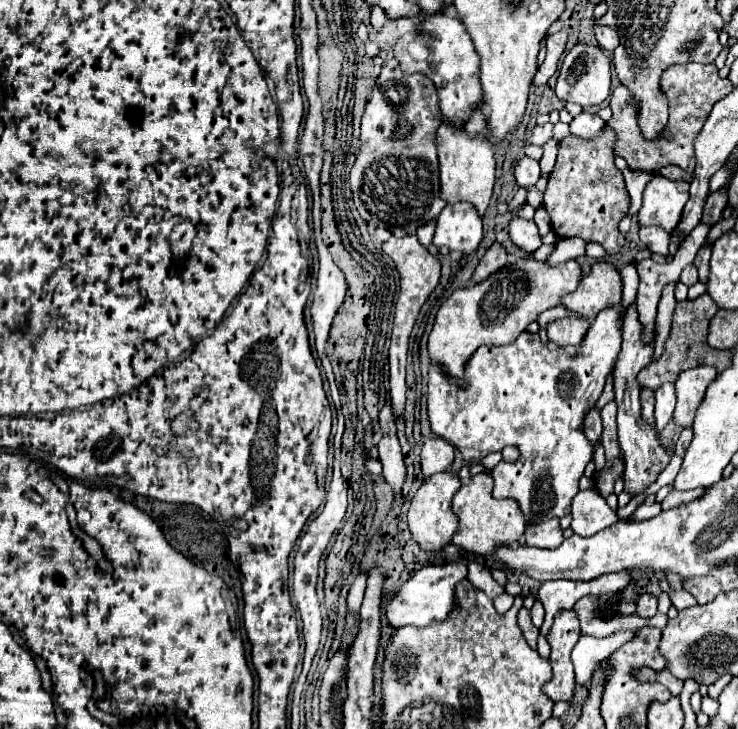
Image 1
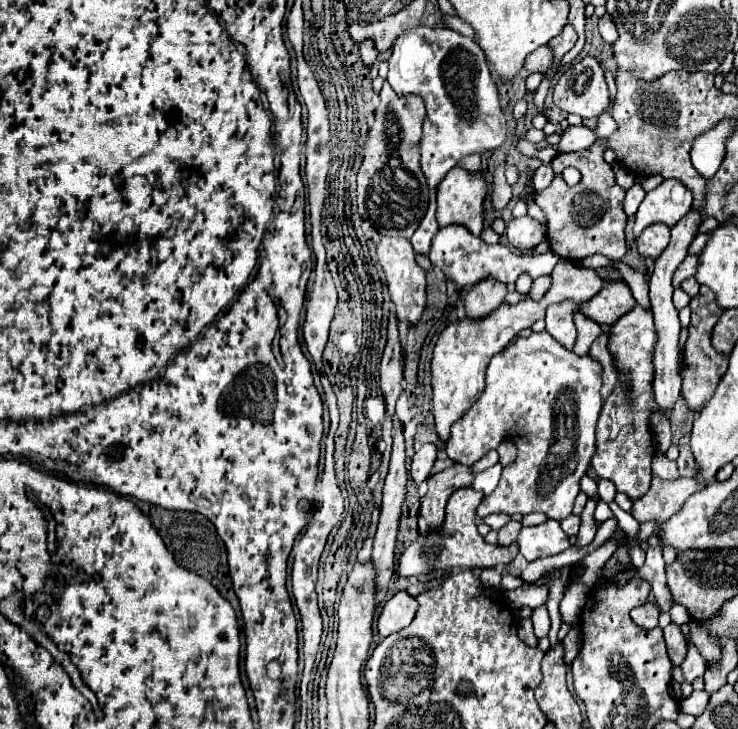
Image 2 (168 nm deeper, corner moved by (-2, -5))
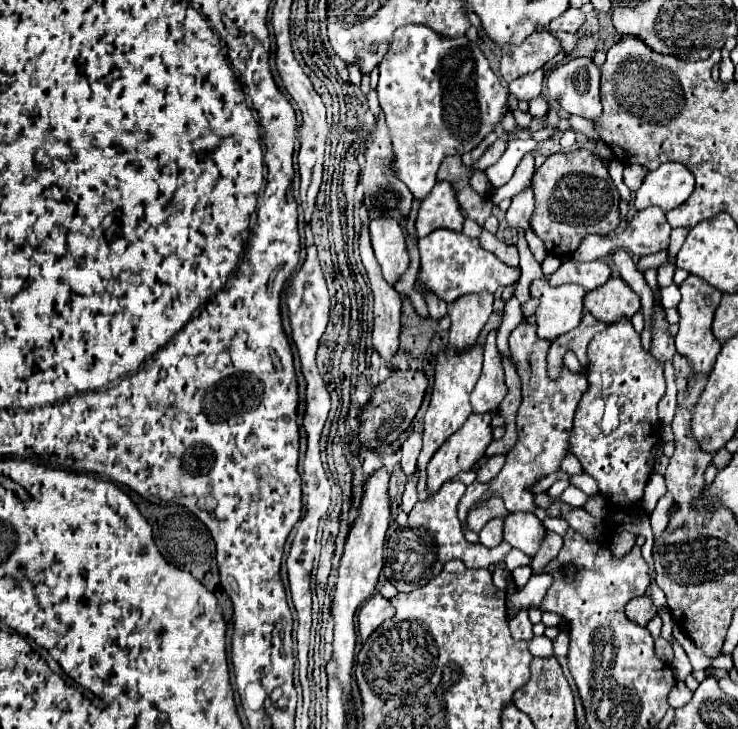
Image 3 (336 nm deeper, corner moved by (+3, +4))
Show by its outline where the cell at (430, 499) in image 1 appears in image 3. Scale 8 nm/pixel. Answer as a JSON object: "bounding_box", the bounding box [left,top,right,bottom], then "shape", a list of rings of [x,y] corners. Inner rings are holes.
{"bounding_box":[428,414,492,494],"shape":[[[472,414],[462,428],[458,428],[432,456],[428,464],[428,494],[434,494],[440,490],[440,486],[446,480],[452,480],[460,470],[472,470],[472,466],[478,462],[478,458],[484,456],[486,446],[492,442],[492,426],[490,426],[492,414]]]}

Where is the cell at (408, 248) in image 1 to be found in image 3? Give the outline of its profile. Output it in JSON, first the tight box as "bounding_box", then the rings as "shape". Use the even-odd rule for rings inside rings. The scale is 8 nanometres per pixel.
{"bounding_box":[370,218,410,286],"shape":[[[374,218],[370,220],[370,238],[376,260],[382,268],[382,276],[388,284],[394,286],[394,282],[406,272],[410,264],[402,228],[396,224],[396,220]]]}

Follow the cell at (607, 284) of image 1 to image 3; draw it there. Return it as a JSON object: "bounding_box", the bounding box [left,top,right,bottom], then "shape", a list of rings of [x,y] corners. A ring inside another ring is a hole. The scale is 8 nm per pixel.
{"bounding_box":[584,278,640,324],"shape":[[[610,278],[604,286],[586,294],[584,306],[598,320],[614,324],[620,318],[632,318],[640,310],[640,296],[622,278]]]}

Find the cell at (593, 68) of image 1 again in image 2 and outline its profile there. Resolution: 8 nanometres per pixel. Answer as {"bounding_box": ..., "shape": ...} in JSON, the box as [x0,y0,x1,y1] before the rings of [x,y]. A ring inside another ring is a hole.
{"bounding_box":[553,55,609,119],"shape":[[[587,55],[581,61],[569,65],[553,89],[553,101],[559,109],[563,109],[567,113],[577,113],[583,119],[601,115],[609,105],[609,91],[607,91],[605,73],[603,73],[603,67],[599,65],[599,61],[593,55]]]}

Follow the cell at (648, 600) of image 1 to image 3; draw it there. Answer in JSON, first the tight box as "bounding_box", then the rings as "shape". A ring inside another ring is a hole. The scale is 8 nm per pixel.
{"bounding_box":[626,596,656,626],"shape":[[[638,596],[626,604],[626,616],[636,624],[646,626],[656,616],[656,608],[648,596]]]}

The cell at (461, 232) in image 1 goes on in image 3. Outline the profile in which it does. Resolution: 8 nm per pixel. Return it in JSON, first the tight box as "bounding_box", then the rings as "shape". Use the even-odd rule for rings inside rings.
{"bounding_box":[418,230,520,302],"shape":[[[436,230],[426,238],[418,240],[420,248],[420,284],[436,294],[444,302],[454,302],[466,294],[490,292],[494,294],[500,286],[508,286],[520,278],[520,268],[510,268],[500,262],[494,254],[486,252],[476,238],[468,238],[462,232],[452,230]]]}

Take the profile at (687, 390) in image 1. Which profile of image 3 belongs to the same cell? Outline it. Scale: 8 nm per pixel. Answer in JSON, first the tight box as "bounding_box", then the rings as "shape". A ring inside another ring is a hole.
{"bounding_box":[676,276,722,372],"shape":[[[688,276],[680,286],[680,294],[682,294],[682,300],[678,304],[678,312],[680,312],[680,332],[676,336],[676,350],[686,356],[692,364],[692,368],[696,372],[710,372],[714,362],[716,362],[716,356],[720,352],[720,342],[714,338],[712,334],[712,318],[714,318],[714,312],[720,304],[720,298],[722,294],[716,292],[716,288],[712,288],[706,280],[700,280],[698,276]]]}

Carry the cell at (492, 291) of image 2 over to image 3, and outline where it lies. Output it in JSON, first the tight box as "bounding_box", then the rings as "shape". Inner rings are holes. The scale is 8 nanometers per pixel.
{"bounding_box":[448,292,494,352],"shape":[[[488,292],[464,296],[452,304],[448,304],[448,316],[452,320],[450,326],[450,352],[466,352],[476,344],[476,338],[486,324],[488,316],[494,312],[492,308],[494,296]]]}

